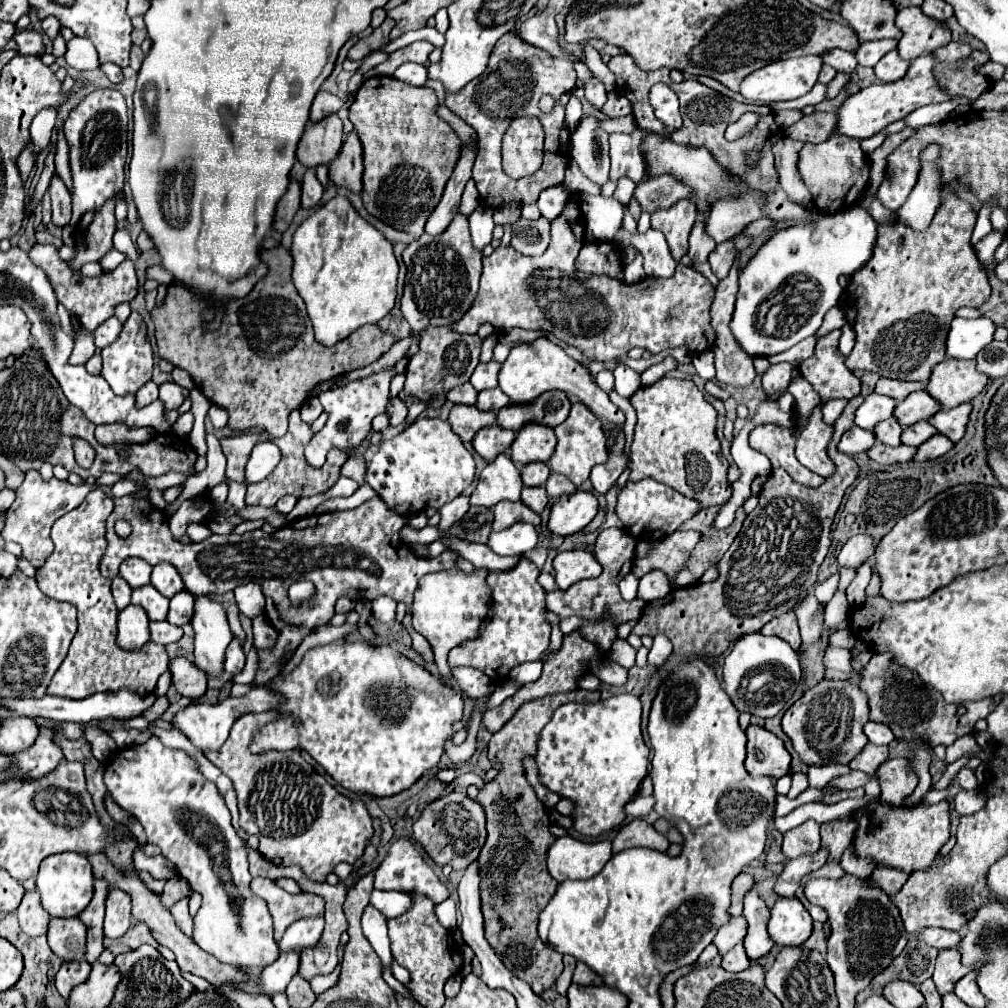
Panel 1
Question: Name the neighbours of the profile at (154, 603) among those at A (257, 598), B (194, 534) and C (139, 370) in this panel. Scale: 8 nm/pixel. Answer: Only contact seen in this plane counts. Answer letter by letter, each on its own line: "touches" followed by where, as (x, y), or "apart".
A: apart
B: apart
C: apart

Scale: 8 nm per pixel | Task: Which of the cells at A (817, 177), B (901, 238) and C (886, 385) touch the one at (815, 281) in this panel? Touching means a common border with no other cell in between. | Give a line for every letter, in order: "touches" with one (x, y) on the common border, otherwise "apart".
A: touches (847, 207)
B: touches (872, 252)
C: apart

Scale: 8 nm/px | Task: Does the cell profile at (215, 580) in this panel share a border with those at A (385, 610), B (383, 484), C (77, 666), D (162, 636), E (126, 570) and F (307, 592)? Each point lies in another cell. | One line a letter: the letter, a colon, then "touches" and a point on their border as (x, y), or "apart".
A: touches (385, 595)
B: touches (390, 509)
C: touches (105, 543)
D: apart
E: touches (129, 558)
F: touches (310, 582)

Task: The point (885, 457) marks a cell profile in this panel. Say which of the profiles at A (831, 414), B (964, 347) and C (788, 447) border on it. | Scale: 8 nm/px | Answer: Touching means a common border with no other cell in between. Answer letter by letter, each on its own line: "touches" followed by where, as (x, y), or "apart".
A: apart
B: apart
C: apart

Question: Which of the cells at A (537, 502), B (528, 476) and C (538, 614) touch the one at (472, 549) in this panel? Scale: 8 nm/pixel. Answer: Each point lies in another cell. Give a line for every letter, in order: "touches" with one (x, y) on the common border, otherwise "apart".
A: apart
B: apart
C: touches (507, 570)

